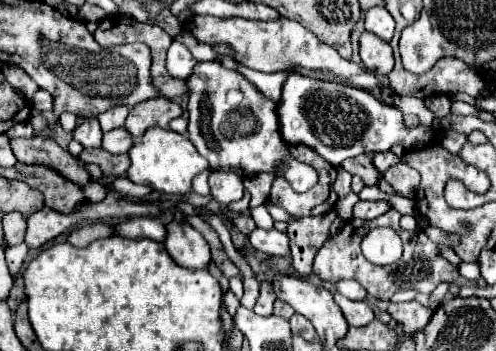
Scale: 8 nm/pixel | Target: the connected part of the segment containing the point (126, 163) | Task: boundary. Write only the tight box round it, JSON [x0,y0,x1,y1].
[80,149,130,175]

